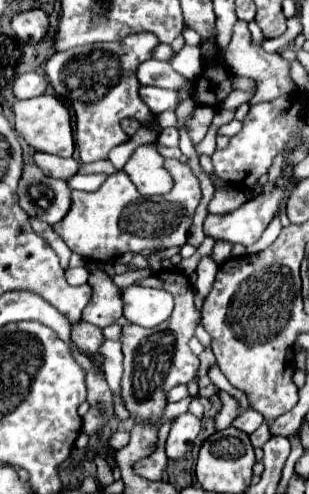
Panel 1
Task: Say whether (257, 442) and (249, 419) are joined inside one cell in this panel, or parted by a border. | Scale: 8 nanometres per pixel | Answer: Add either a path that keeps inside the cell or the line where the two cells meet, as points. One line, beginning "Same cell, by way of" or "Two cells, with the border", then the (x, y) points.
Two cells, with the border (249, 435), (252, 434), (252, 432), (255, 432), (265, 421)

